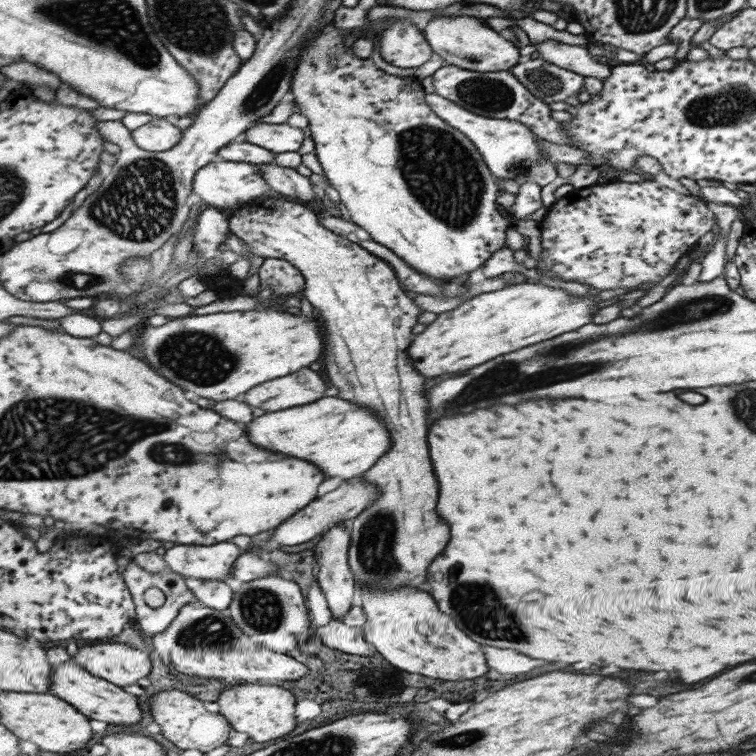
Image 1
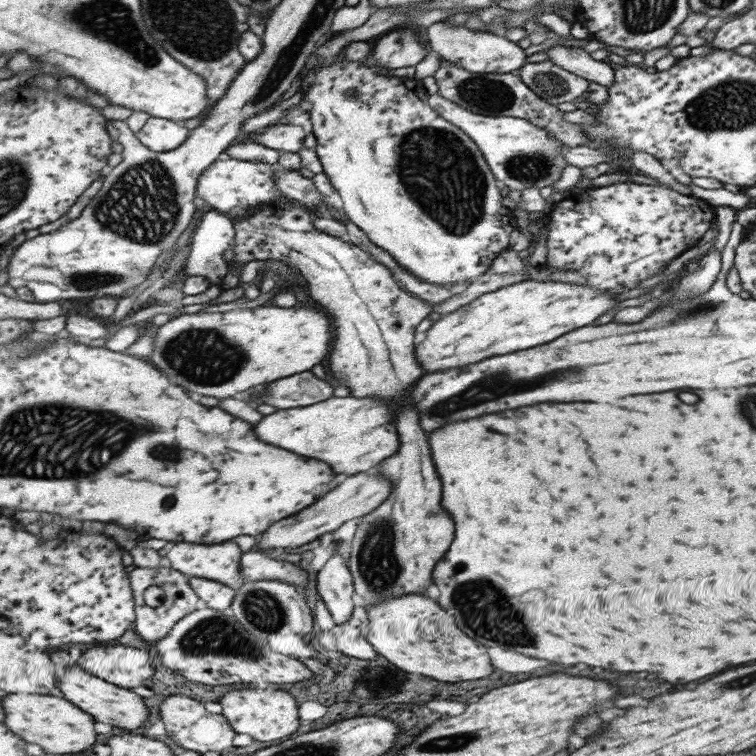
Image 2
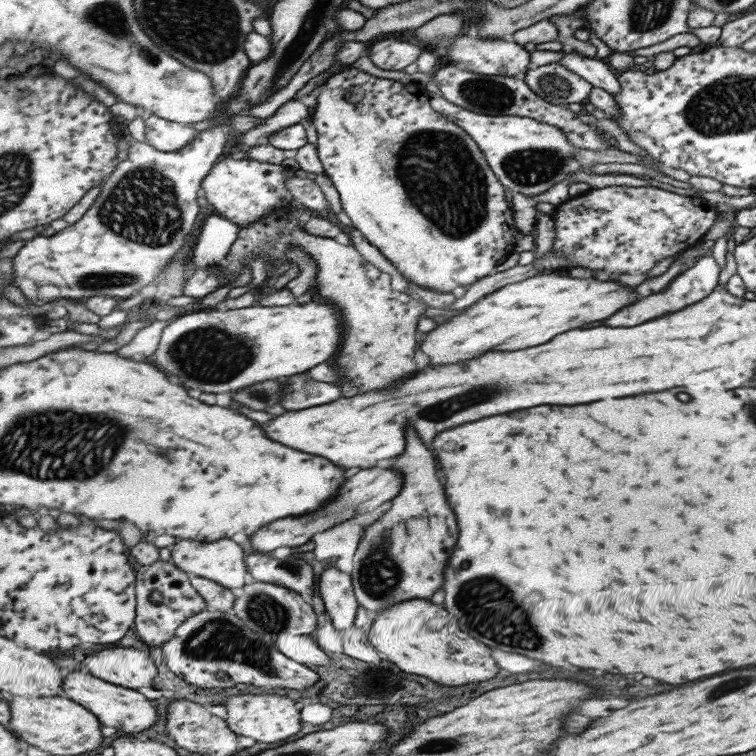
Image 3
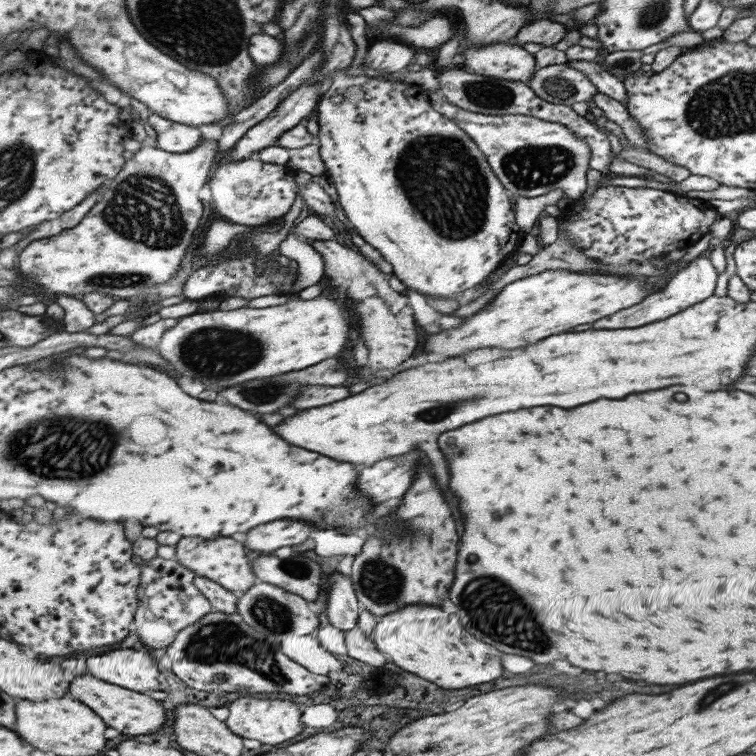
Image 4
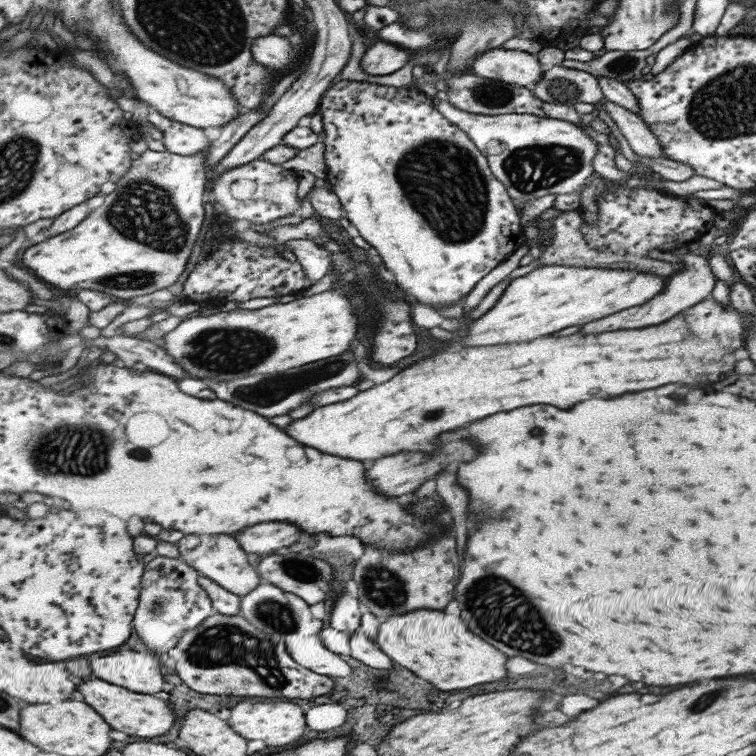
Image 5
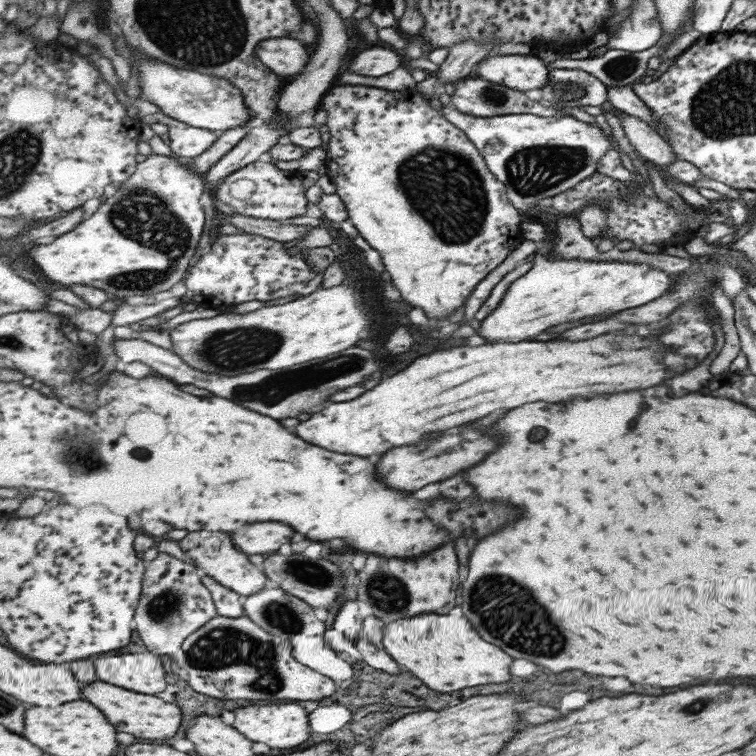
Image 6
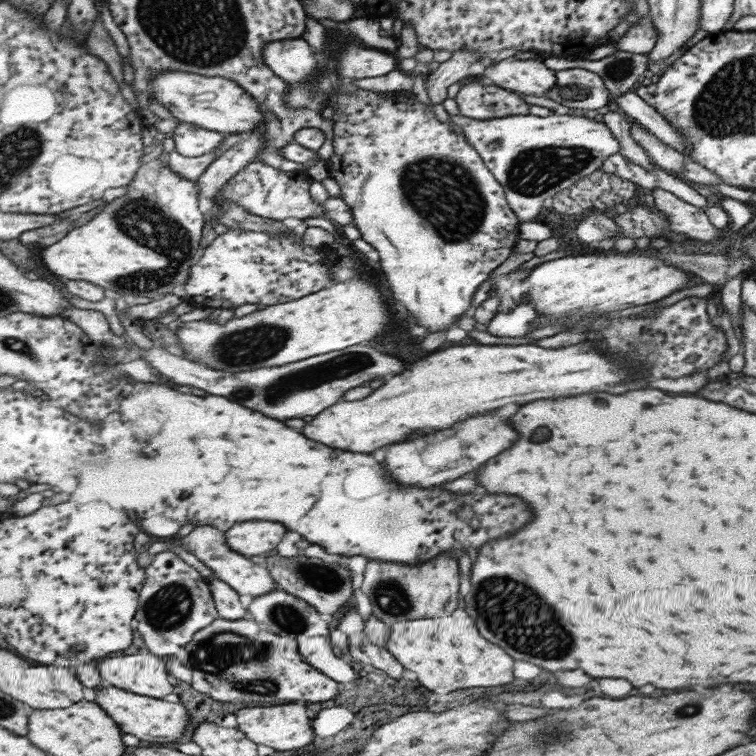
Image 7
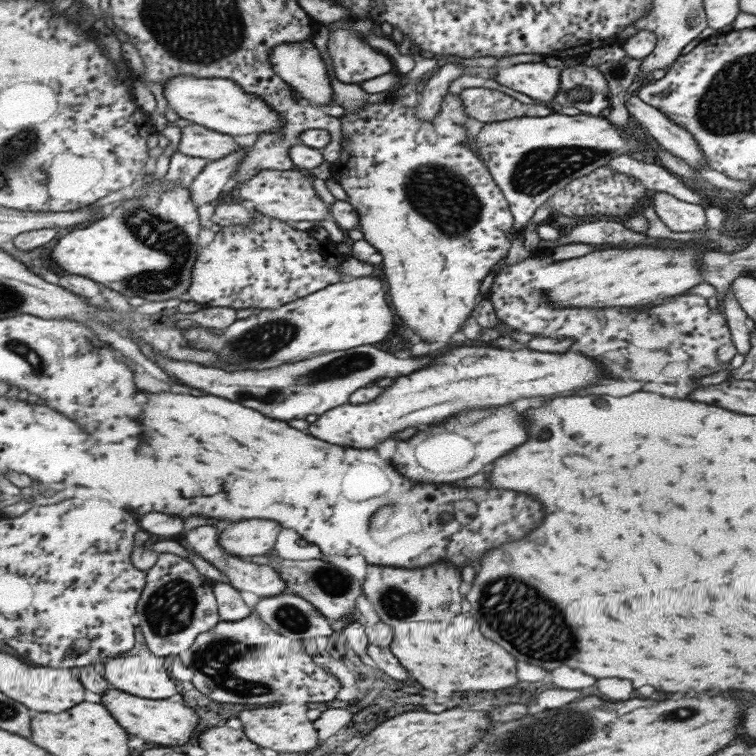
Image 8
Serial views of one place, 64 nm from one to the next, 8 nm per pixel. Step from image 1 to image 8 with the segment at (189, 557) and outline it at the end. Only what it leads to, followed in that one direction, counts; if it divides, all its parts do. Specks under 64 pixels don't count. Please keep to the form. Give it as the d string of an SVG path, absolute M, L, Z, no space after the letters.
M196 526L187 530L187 533L183 536L183 542L187 542L187 550L193 550L196 555L219 569L224 578L227 578L228 583L239 592L250 592L262 598L285 592L285 582L279 577L279 573L275 573L275 569L272 569L268 564L257 565L251 561L243 561L239 556L231 556L231 554L223 552L223 548L217 542L217 530L211 528L211 526Z

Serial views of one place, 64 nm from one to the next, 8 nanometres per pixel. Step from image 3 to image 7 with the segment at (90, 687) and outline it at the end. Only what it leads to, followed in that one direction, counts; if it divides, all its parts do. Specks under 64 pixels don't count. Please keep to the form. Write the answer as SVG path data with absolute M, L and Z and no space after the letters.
M106 684L97 686L97 688L95 688L93 702L99 704L113 718L113 722L119 726L119 730L123 734L133 734L139 740L159 742L159 744L179 740L185 726L191 720L187 710L180 702L173 703L159 698L139 696L139 694L133 694Z

